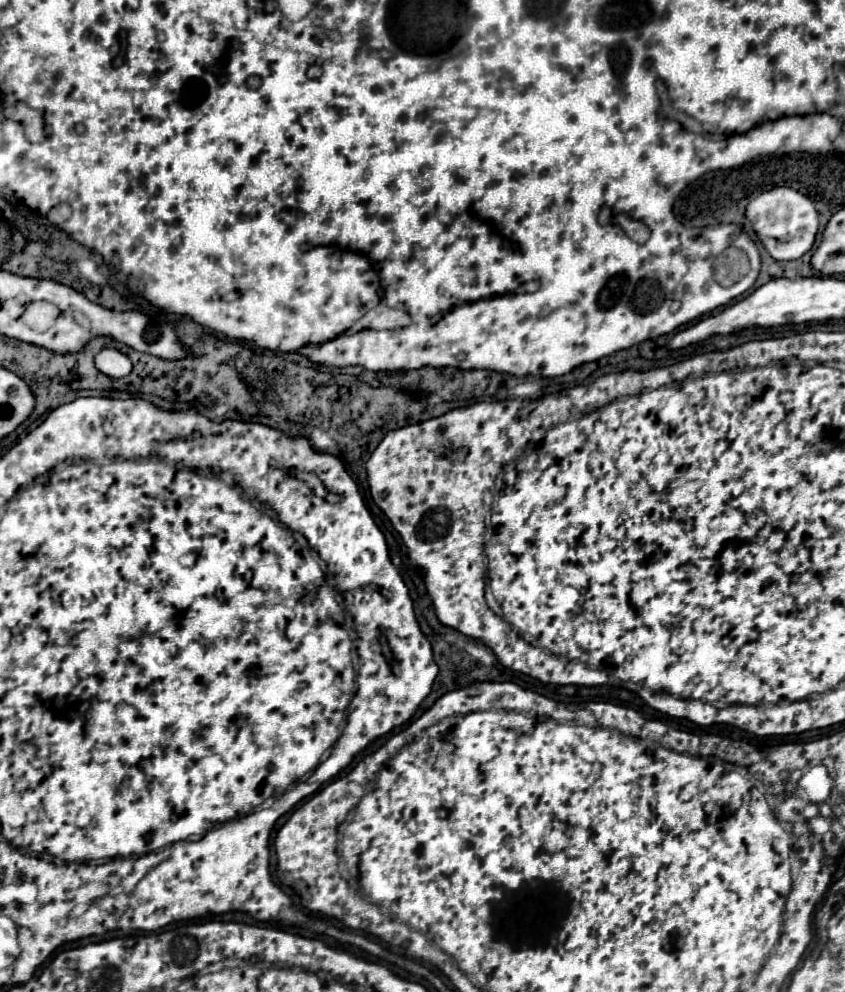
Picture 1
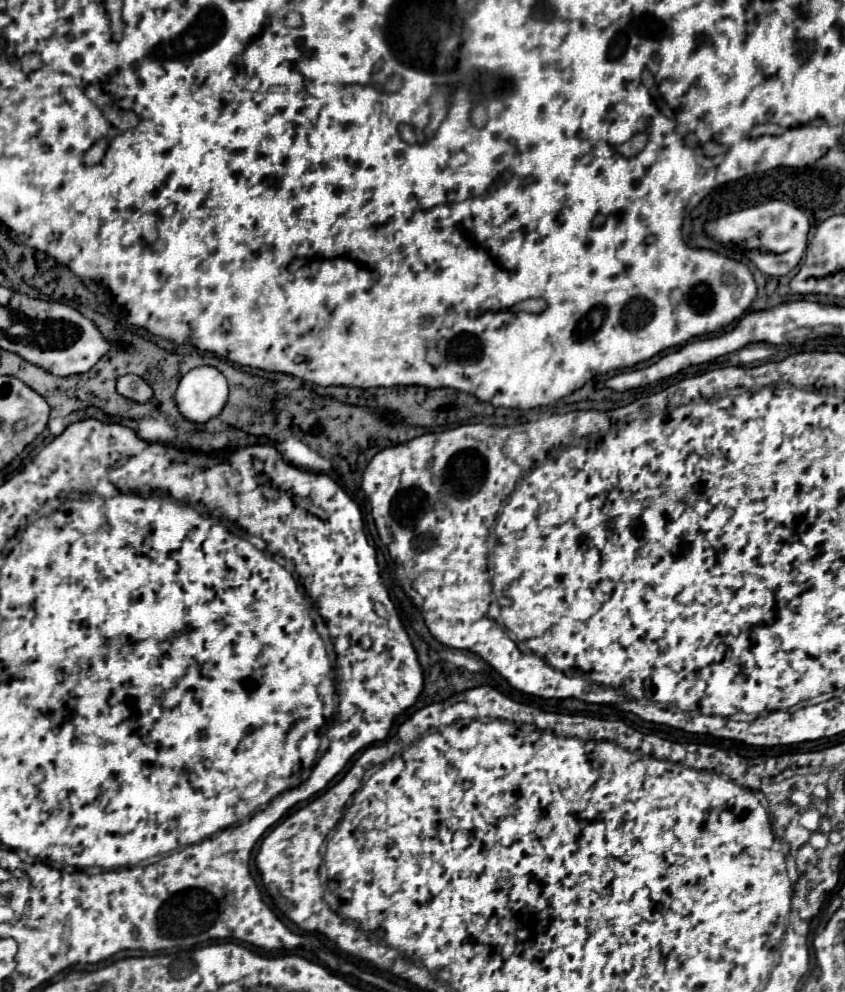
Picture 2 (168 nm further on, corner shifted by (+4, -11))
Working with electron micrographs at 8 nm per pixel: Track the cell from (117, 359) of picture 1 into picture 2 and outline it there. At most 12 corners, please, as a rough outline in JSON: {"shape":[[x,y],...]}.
{"shape":[[133,374],[119,380],[117,392],[135,402],[153,398],[147,382]]}

